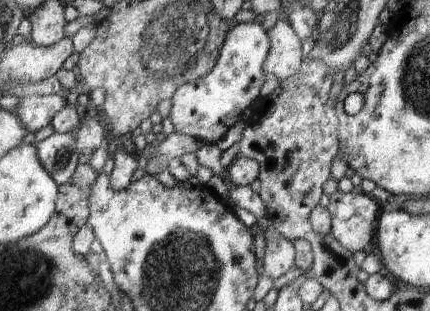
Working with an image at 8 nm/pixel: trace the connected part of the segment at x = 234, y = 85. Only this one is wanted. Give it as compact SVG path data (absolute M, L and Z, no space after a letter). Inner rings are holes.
M256 22L240 23L227 32L215 67L202 78L184 83L178 87L171 98L170 118L174 125L174 131L185 135L192 135L205 144L216 144L221 137L242 118L245 109L257 98L265 75L263 64L270 50L270 39L262 25Z

